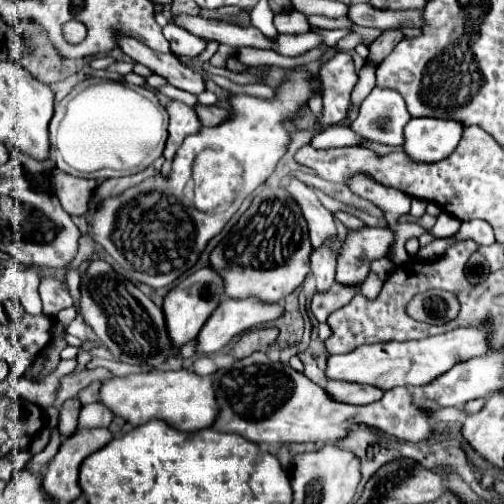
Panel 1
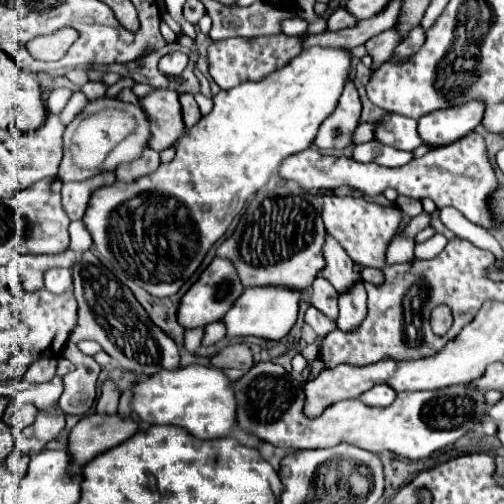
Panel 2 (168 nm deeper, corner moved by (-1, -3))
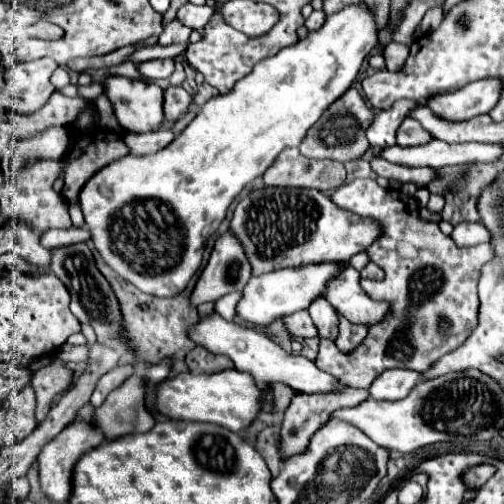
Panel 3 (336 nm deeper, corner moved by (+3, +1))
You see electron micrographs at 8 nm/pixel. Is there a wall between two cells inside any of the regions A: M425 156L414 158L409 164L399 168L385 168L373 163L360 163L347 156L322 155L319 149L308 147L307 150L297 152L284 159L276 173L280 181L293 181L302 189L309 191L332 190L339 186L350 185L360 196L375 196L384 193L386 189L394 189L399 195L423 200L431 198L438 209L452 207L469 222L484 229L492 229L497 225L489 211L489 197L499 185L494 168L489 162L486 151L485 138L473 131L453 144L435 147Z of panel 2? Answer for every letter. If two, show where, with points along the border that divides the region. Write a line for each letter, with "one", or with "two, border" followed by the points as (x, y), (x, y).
A: one

